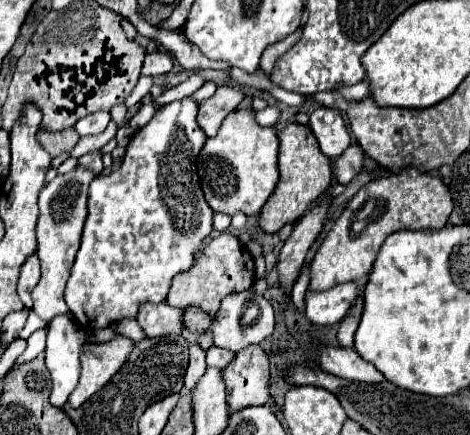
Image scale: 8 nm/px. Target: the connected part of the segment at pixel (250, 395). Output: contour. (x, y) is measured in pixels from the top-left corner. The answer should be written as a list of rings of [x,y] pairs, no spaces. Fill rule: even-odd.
[[[249,345],[235,353],[233,361],[223,369],[223,381],[227,385],[227,405],[231,411],[239,411],[251,405],[269,403],[269,357],[261,345]]]

